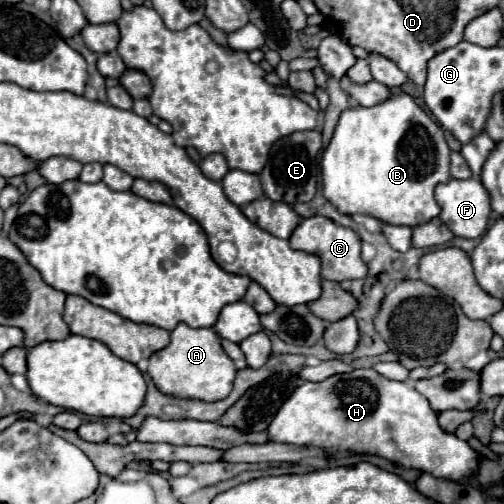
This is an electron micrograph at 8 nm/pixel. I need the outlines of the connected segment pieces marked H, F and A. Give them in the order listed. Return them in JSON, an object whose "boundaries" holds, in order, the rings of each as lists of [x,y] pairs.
{"boundaries":[[[[359,368],[347,374],[335,374],[323,382],[301,384],[279,408],[275,420],[267,428],[273,442],[287,444],[307,444],[317,448],[327,448],[329,454],[375,454],[393,460],[405,468],[415,468],[429,472],[433,476],[469,484],[475,468],[479,466],[479,454],[455,434],[447,434],[437,424],[437,414],[427,404],[427,398],[415,392],[409,382],[395,382],[379,376],[373,368]]],[[[477,178],[455,180],[435,188],[435,200],[441,206],[439,220],[461,238],[479,238],[489,222],[489,196]]],[[[179,324],[171,332],[169,346],[151,354],[147,372],[163,394],[171,394],[177,398],[199,398],[205,402],[215,402],[227,396],[233,388],[233,380],[237,374],[235,364],[225,354],[221,338],[215,334],[215,330],[189,328],[187,324]]]]}

